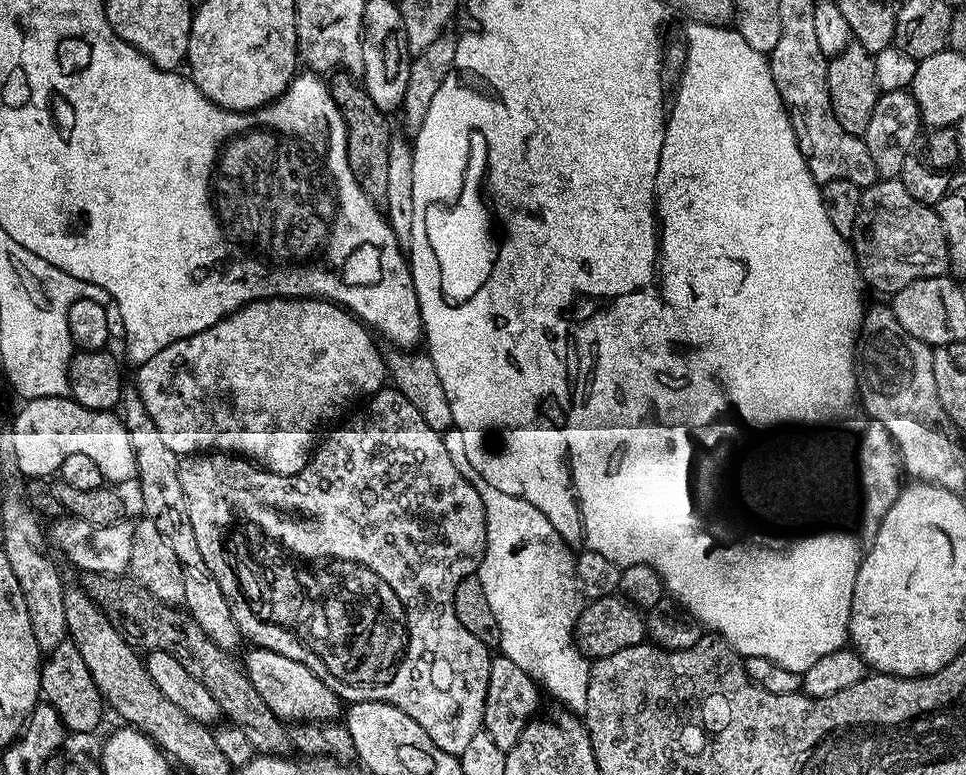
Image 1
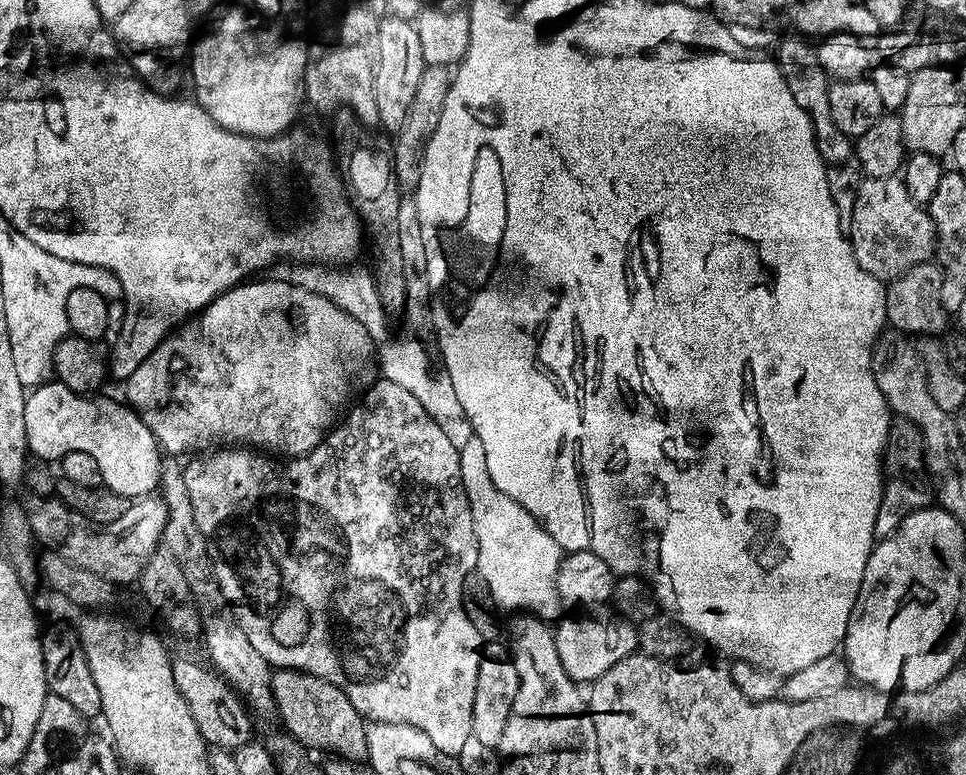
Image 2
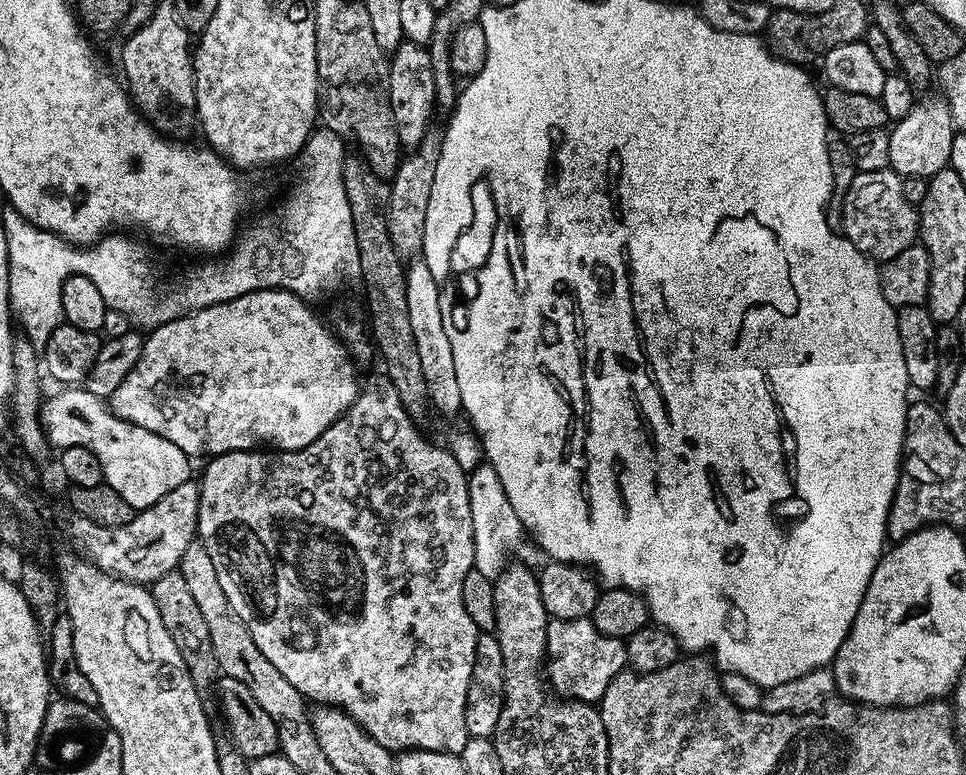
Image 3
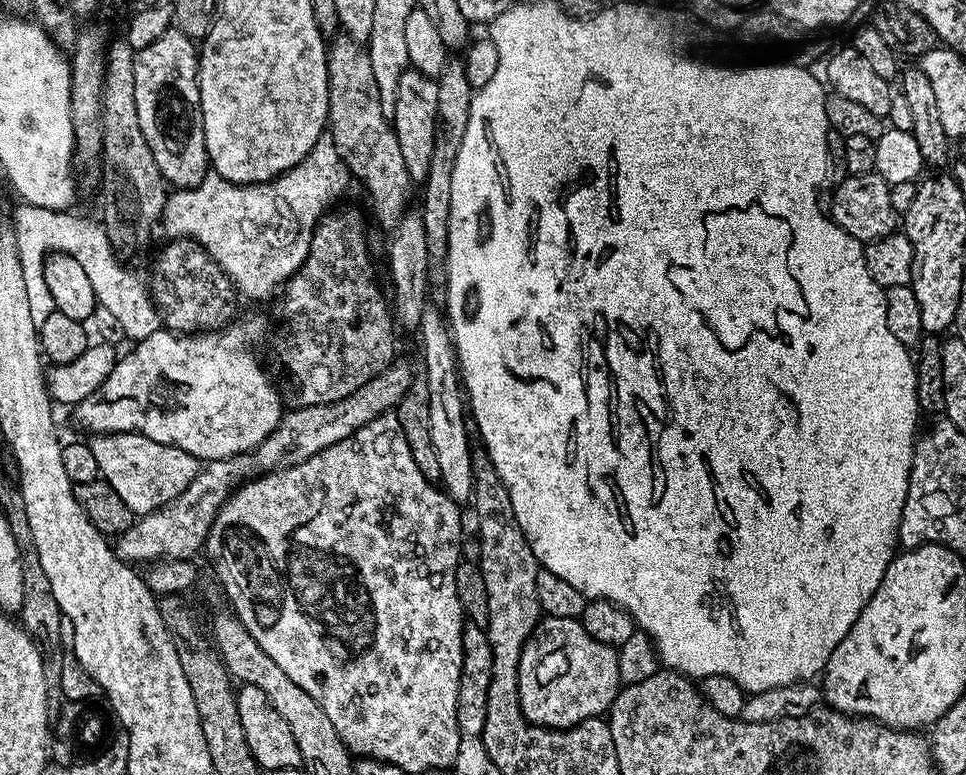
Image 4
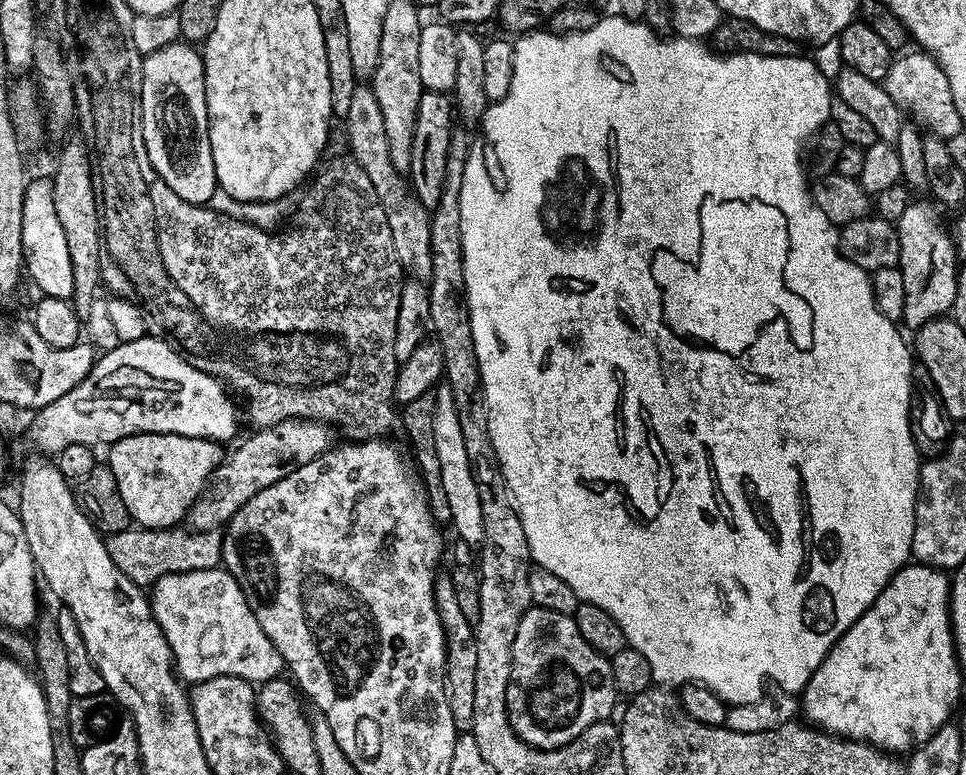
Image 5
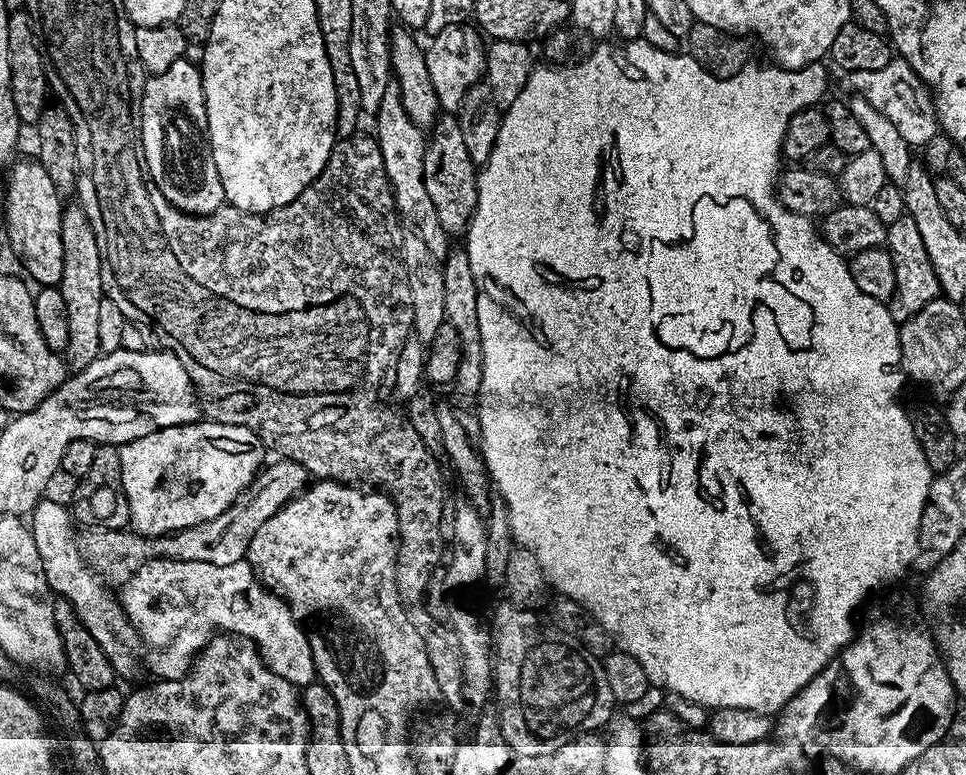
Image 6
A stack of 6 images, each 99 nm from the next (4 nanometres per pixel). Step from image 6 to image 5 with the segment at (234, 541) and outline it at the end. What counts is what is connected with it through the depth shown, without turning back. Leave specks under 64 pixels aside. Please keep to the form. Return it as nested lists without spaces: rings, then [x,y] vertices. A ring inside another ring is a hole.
[[[133,526],[121,532],[111,533],[106,543],[110,558],[114,558],[114,566],[118,566],[118,570],[122,570],[122,574],[126,574],[130,582],[141,586],[151,586],[168,574],[219,568],[224,550],[224,536],[219,531],[197,532],[184,526],[175,528]]]

